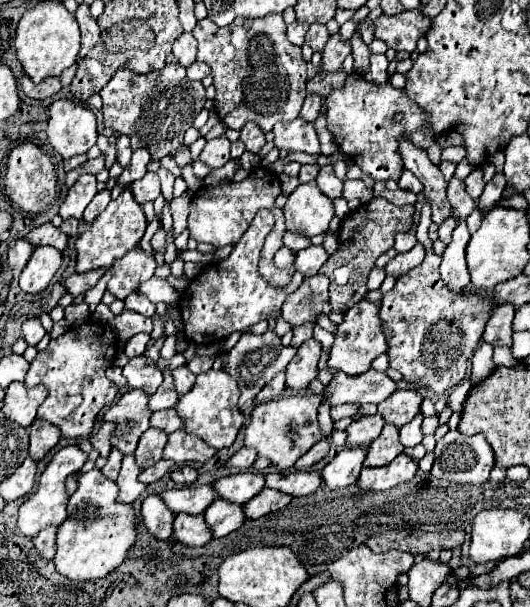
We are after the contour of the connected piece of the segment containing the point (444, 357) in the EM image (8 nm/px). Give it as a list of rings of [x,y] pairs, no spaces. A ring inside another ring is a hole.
[[[426,199],[416,228],[416,240],[426,248],[426,258],[420,266],[400,276],[394,288],[384,294],[380,318],[388,340],[386,354],[390,358],[390,368],[398,370],[408,384],[426,386],[434,394],[444,394],[466,376],[468,358],[474,354],[496,302],[472,294],[452,294],[444,286],[438,274],[440,256],[432,252],[432,240],[428,238],[431,214]]]

